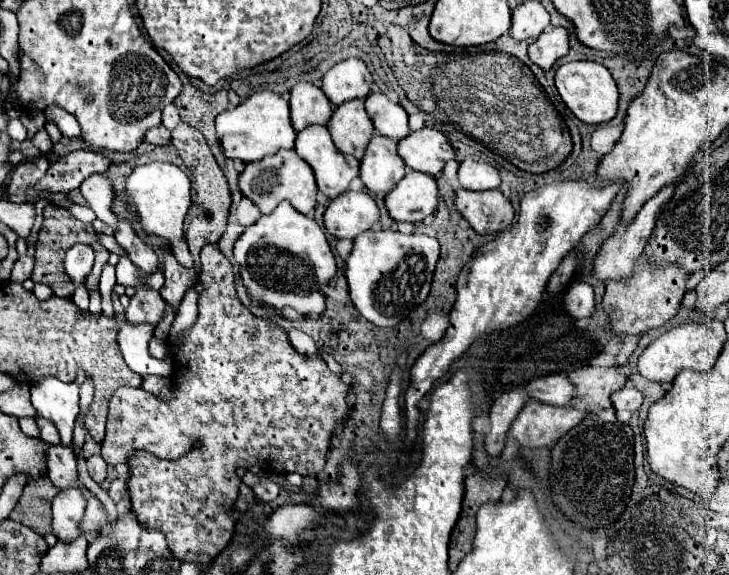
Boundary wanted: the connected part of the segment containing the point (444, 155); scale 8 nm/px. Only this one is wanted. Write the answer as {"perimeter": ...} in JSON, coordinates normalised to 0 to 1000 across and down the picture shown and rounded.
{"perimeter":[[[578,223],[550,240],[545,250],[545,264],[561,292],[572,299],[586,299],[591,306],[602,303],[610,282],[624,275],[619,250],[597,223]]]}

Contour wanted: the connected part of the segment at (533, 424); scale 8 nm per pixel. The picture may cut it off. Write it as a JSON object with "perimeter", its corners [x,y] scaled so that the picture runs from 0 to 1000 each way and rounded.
{"perimeter":[[[726,696],[704,730],[698,758],[720,779],[745,779],[775,758],[802,723],[808,723],[805,713]]]}

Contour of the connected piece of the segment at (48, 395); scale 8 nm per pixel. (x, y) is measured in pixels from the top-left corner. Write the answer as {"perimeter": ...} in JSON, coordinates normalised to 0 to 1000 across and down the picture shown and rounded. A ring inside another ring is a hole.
{"perimeter":[[[59,657],[43,671],[43,703],[51,723],[73,734],[84,758],[84,776],[97,776],[100,737],[108,720],[108,668]]]}

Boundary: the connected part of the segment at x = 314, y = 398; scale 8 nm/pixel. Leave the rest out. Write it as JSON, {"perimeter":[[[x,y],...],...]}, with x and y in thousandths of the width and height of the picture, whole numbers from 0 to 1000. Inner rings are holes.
{"perimeter":[[[284,424],[276,435],[273,490],[278,497],[273,511],[273,550],[267,563],[248,581],[246,602],[235,616],[240,643],[235,671],[237,692],[232,699],[214,699],[214,689],[193,673],[160,675],[150,699],[147,758],[139,772],[139,793],[152,810],[171,807],[182,783],[199,783],[215,797],[237,800],[257,790],[259,779],[273,769],[292,786],[328,790],[328,810],[355,810],[366,824],[438,824],[446,810],[454,758],[471,744],[479,723],[473,692],[481,685],[481,671],[473,668],[465,650],[457,650],[438,616],[410,616],[385,567],[347,550],[328,525],[320,463],[298,424]]]}

